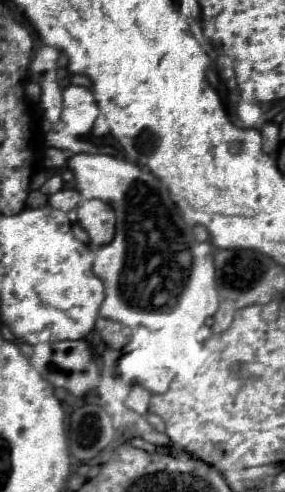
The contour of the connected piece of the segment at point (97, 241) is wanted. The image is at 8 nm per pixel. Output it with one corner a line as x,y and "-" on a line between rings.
83,201
77,207
77,221
91,235
93,245
107,245
115,237
115,213
103,201

